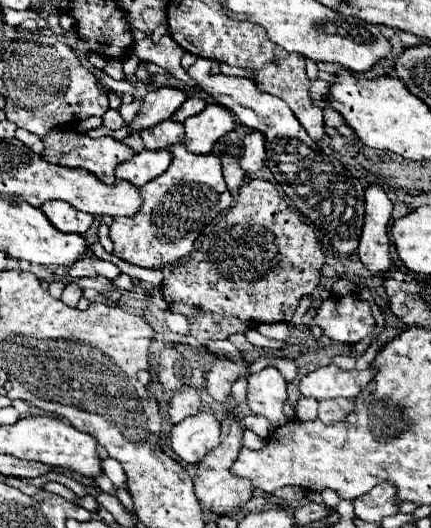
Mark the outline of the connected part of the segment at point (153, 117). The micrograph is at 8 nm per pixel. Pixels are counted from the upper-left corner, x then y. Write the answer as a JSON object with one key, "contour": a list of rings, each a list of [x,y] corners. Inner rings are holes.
{"contour":[[[160,87],[156,91],[150,91],[142,101],[142,109],[128,125],[128,133],[144,131],[156,127],[164,119],[170,119],[170,115],[184,103],[186,97],[188,95],[184,91],[178,91],[174,87]]]}

